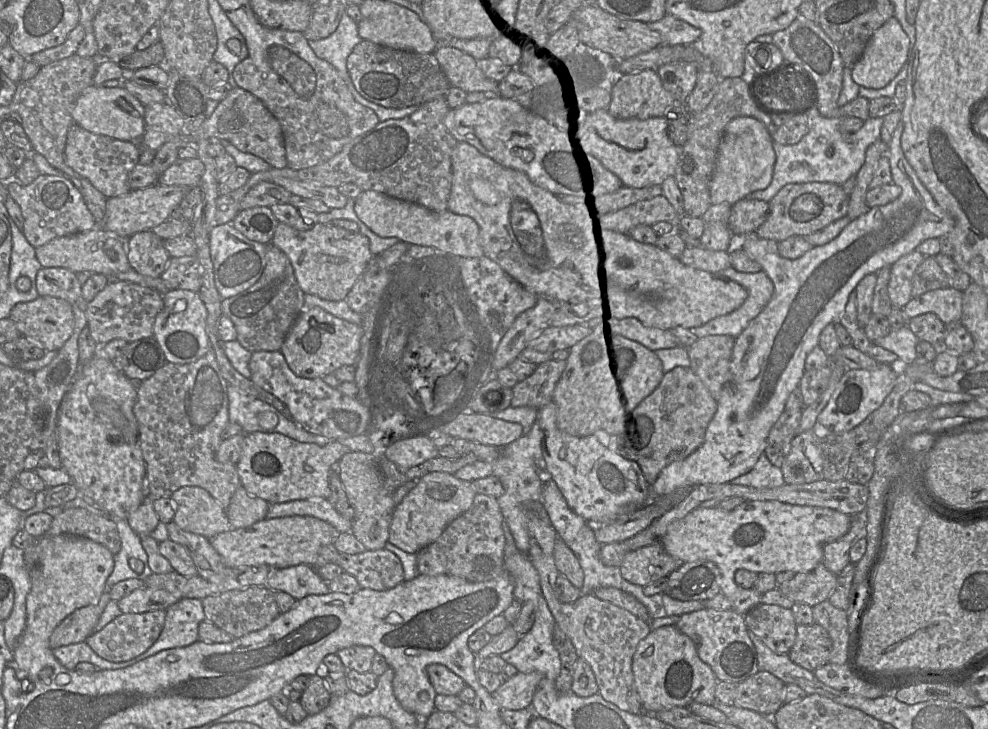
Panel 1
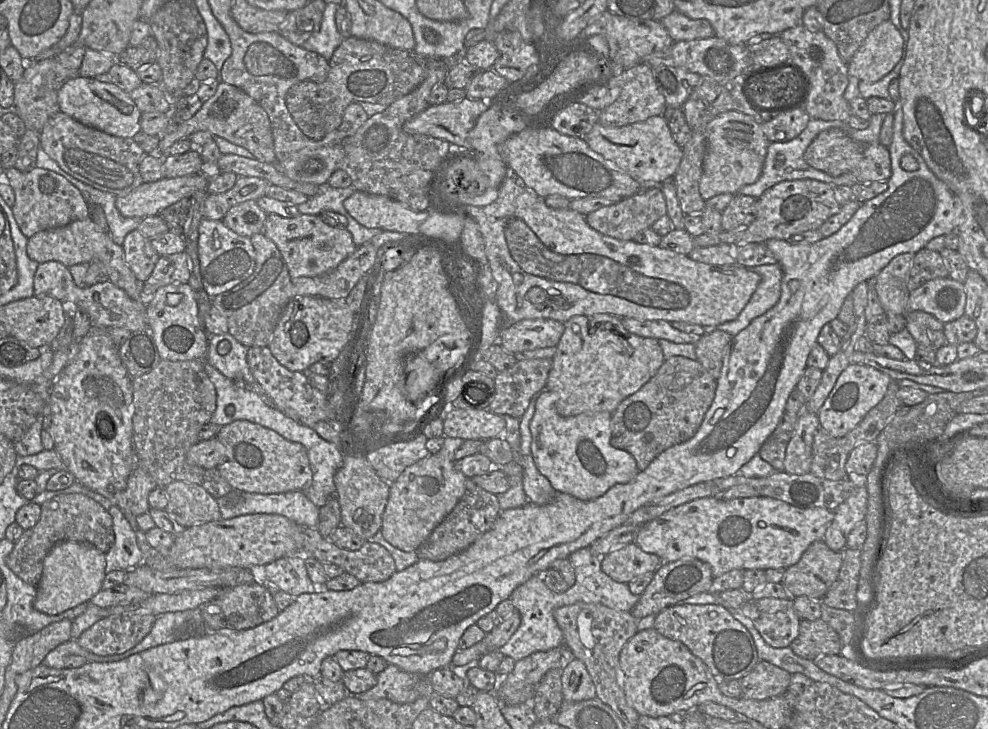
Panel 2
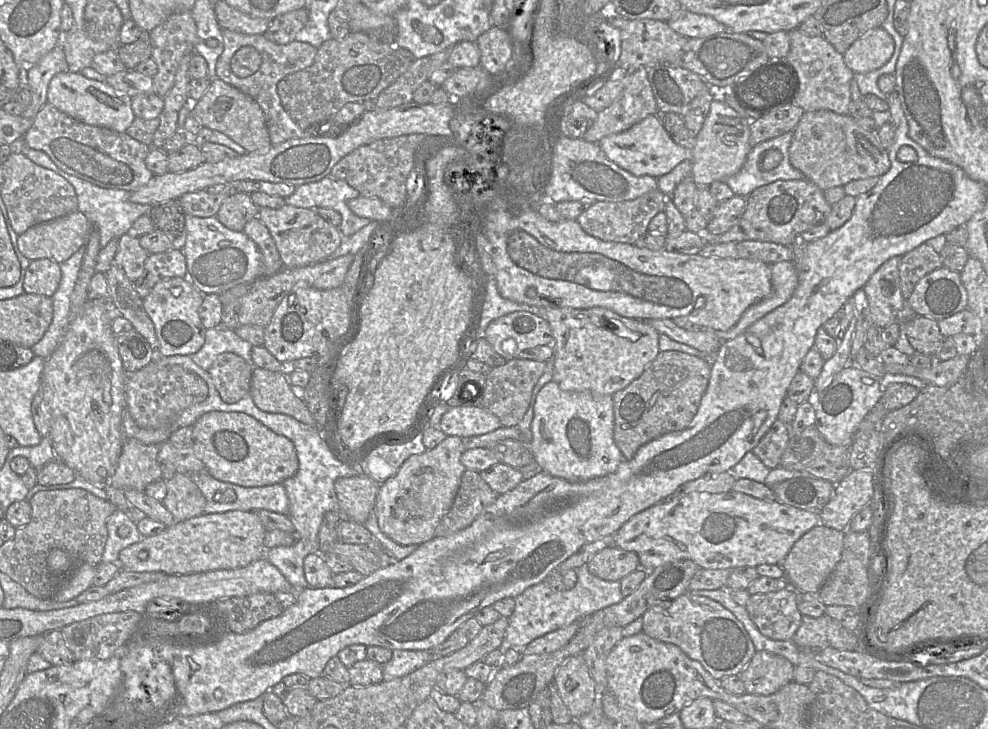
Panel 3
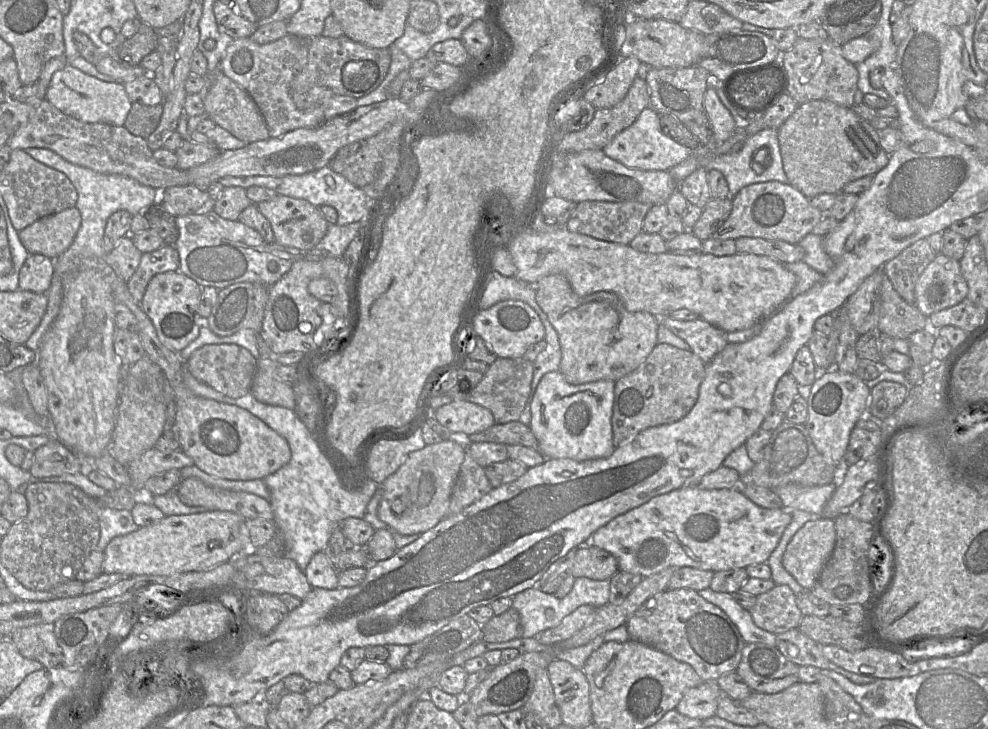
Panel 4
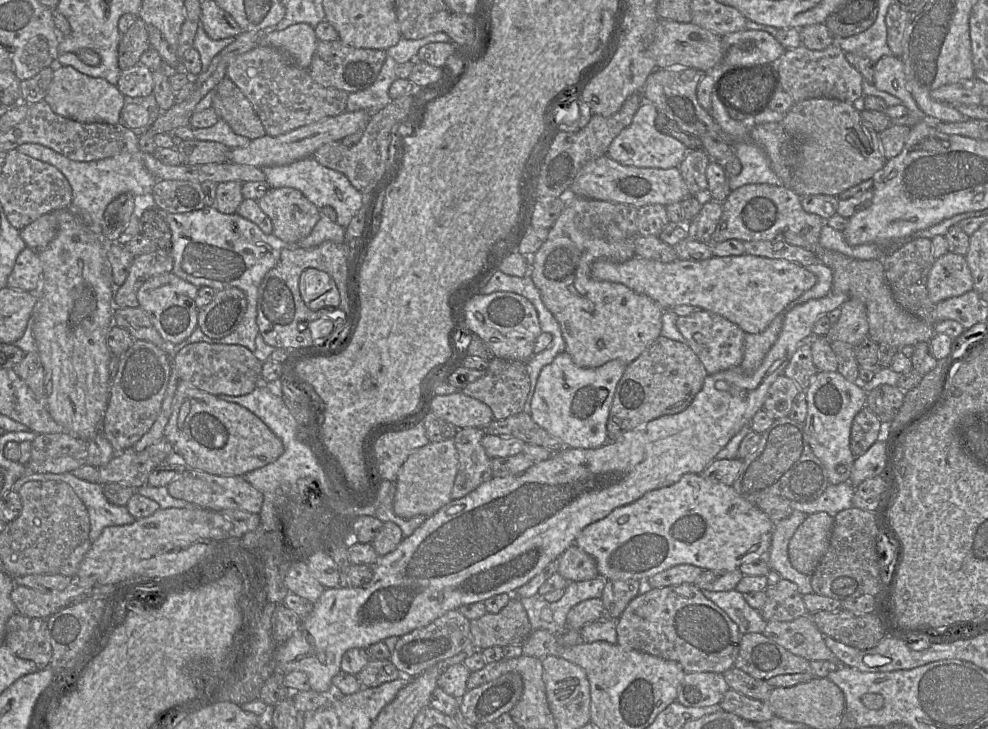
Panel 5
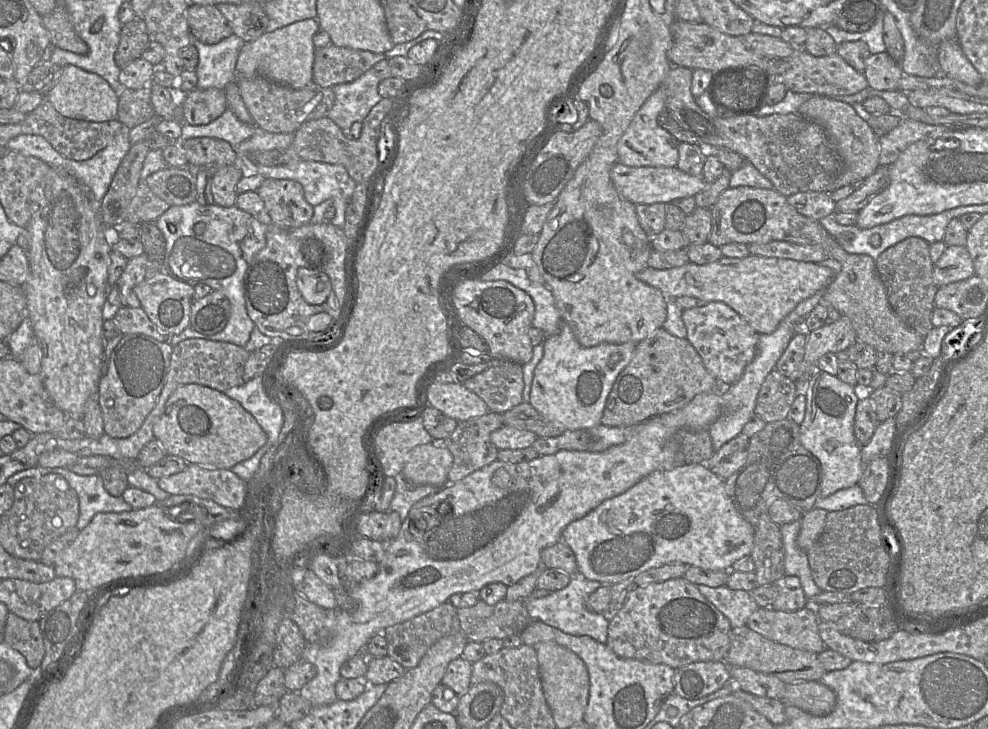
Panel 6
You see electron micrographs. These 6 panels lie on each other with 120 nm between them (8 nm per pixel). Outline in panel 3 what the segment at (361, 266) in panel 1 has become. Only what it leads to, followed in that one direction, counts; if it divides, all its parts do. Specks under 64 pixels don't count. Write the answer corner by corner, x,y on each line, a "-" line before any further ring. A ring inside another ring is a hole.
285,204
279,209
259,208
258,218
269,230
281,256
284,269
292,270
329,259
340,246
343,234
314,209

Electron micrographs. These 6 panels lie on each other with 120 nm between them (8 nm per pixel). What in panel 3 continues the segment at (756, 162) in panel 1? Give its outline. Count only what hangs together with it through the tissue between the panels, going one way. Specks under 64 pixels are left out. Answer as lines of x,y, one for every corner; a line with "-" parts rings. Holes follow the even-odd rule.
715,91
710,111
696,135
696,143
691,152
691,177
697,187
709,187
714,181
725,181
726,178
738,173
752,148
749,139
750,121
727,105
721,95

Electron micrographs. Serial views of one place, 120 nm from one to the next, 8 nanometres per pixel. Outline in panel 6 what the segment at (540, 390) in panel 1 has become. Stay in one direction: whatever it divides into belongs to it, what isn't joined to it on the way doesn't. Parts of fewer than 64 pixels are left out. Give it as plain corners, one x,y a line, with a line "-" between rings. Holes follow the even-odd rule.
492,359
489,368
463,382
476,393
490,411
505,413
523,402
522,365
508,359

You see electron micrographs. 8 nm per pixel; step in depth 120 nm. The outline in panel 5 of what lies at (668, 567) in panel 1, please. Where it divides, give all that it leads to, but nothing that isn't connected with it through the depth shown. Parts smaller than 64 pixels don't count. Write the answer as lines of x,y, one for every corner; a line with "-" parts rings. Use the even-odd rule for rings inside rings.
575,544
559,555
556,562
557,573
568,582
591,580
599,576
595,560

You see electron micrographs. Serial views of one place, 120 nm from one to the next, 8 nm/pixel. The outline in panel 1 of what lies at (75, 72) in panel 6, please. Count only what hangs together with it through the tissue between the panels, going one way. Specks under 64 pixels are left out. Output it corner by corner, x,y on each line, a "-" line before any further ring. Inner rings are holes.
90,85
77,98
72,110
74,124
98,135
122,141
139,141
145,131
145,106
123,87

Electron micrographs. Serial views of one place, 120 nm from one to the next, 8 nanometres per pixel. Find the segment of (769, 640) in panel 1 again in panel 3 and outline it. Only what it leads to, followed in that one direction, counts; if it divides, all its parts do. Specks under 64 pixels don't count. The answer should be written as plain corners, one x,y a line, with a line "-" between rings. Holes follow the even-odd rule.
791,587
751,595
745,607
758,630
773,640
791,640
801,625
797,592

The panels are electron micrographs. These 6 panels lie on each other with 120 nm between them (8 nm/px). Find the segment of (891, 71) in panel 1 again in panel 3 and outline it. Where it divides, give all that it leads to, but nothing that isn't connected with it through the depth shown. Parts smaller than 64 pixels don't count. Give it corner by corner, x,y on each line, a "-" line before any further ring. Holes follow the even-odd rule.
882,27
855,40
843,54
845,64
856,73
868,73
883,66
893,55
895,43

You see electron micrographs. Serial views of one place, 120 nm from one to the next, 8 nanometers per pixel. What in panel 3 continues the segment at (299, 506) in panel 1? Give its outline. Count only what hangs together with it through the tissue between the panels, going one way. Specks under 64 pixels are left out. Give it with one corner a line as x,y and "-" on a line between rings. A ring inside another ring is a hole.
206,468
187,475
206,499
204,514
260,509
284,515
289,513
289,499
283,484
243,487
214,478

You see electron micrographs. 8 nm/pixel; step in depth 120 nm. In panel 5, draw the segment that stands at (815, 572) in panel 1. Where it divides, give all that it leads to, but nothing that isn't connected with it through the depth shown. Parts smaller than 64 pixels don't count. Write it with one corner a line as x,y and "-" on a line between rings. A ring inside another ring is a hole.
826,512
809,514
796,529
788,545
791,565
811,576
827,551
834,518

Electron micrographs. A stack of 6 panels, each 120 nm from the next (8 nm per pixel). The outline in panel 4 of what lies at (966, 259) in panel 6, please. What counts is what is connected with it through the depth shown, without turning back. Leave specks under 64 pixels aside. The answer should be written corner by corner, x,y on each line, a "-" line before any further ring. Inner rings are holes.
939,253
915,284
915,305
927,317
955,306
968,295
960,261

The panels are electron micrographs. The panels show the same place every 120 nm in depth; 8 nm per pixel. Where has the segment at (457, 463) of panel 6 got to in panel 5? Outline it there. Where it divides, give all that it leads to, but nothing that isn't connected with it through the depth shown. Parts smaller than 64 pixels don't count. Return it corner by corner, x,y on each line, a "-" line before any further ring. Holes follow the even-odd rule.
458,428
454,437
458,471
451,491
452,500
466,496
492,478
491,458
482,445
483,437
482,428

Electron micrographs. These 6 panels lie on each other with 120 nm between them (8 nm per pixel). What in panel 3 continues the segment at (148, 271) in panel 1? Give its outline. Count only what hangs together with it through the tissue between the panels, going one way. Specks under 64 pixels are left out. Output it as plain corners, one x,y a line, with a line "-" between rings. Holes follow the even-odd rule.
126,233
118,239
113,264
120,267
133,283
143,274
148,256
147,251
140,245
139,237
133,233

